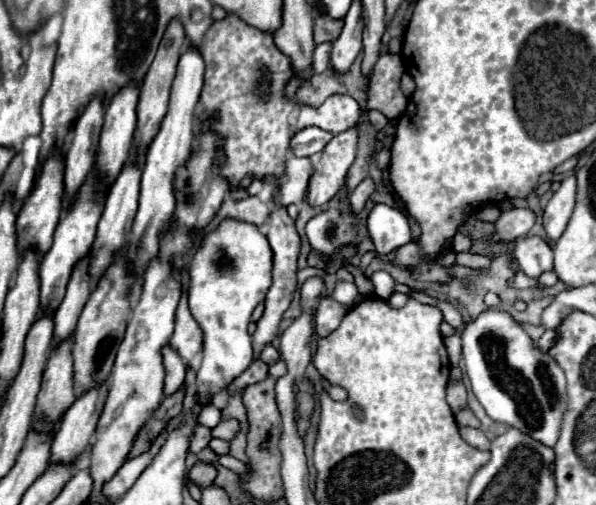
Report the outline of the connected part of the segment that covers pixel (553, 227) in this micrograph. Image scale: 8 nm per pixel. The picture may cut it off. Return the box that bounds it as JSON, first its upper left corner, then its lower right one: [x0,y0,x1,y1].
[542,175,576,241]

